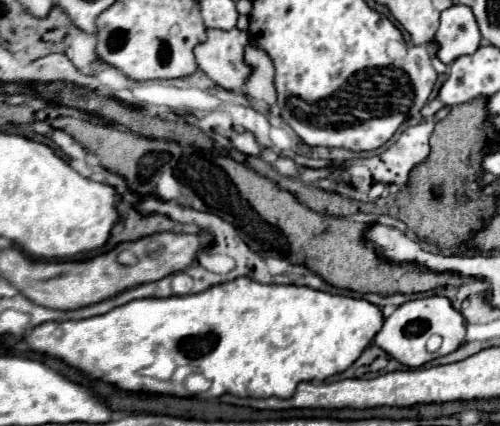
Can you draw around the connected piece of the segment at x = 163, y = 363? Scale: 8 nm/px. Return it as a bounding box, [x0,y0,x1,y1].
[24,277,382,399]

